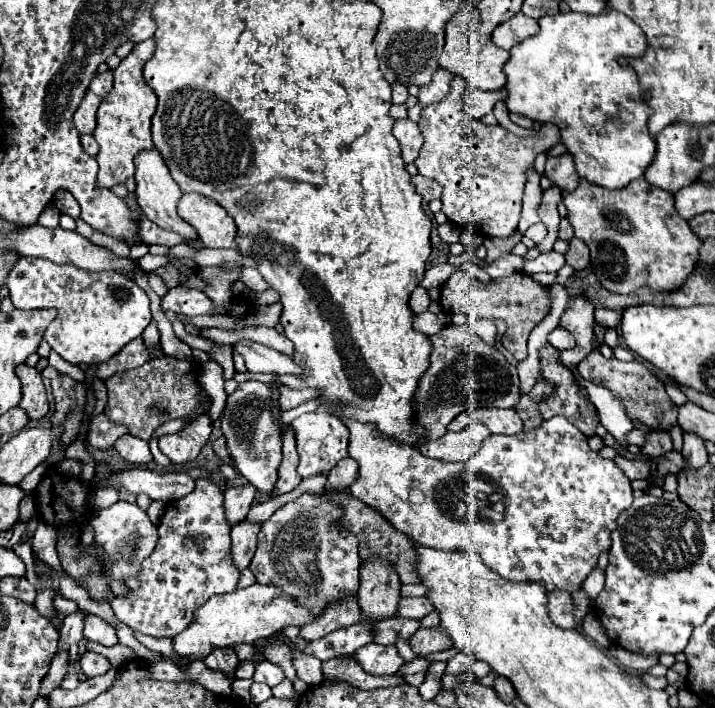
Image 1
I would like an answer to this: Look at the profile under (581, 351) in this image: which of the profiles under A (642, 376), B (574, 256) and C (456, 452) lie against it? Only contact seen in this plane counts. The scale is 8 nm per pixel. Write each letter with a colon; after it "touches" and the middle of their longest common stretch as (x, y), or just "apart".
A: touches (585, 356)
B: apart
C: apart

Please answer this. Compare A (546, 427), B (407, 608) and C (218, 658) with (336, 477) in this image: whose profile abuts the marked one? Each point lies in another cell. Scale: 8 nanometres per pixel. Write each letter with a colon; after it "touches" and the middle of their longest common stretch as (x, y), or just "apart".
A: touches (358, 470)
B: apart
C: apart

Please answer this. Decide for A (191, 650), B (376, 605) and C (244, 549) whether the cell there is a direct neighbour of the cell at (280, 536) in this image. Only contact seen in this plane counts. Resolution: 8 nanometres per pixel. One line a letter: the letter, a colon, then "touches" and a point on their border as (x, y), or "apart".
A: touches (291, 595)
B: touches (359, 577)
C: touches (256, 545)

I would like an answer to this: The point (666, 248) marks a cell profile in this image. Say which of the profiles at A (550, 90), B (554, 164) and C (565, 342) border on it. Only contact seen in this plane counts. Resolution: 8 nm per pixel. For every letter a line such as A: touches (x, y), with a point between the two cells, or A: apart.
A: touches (611, 189)
B: touches (572, 189)
C: apart

